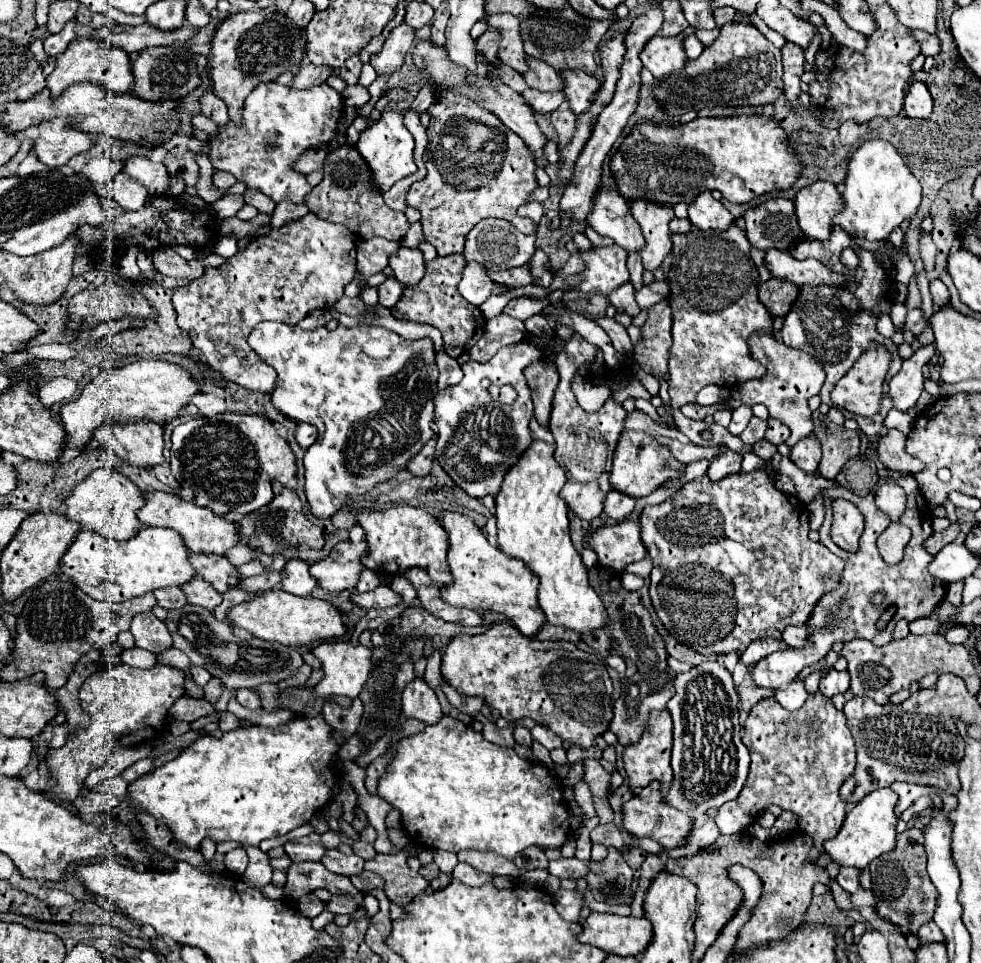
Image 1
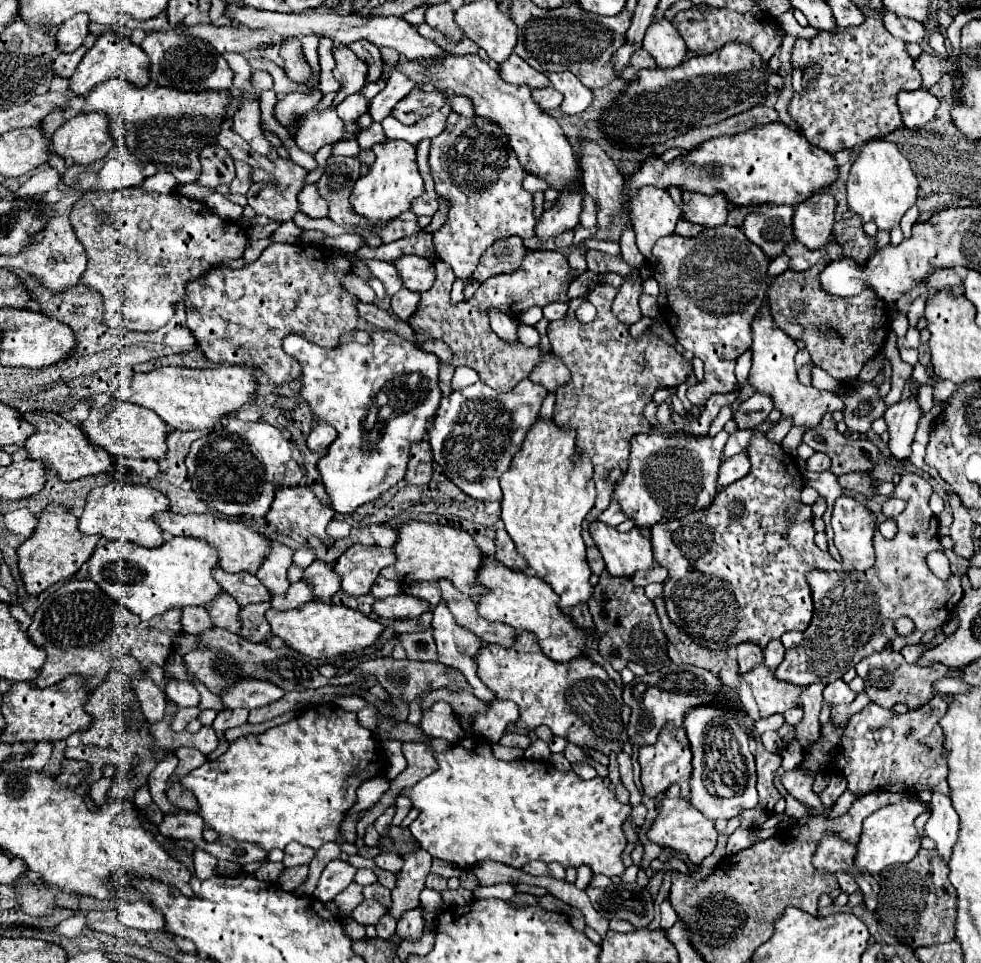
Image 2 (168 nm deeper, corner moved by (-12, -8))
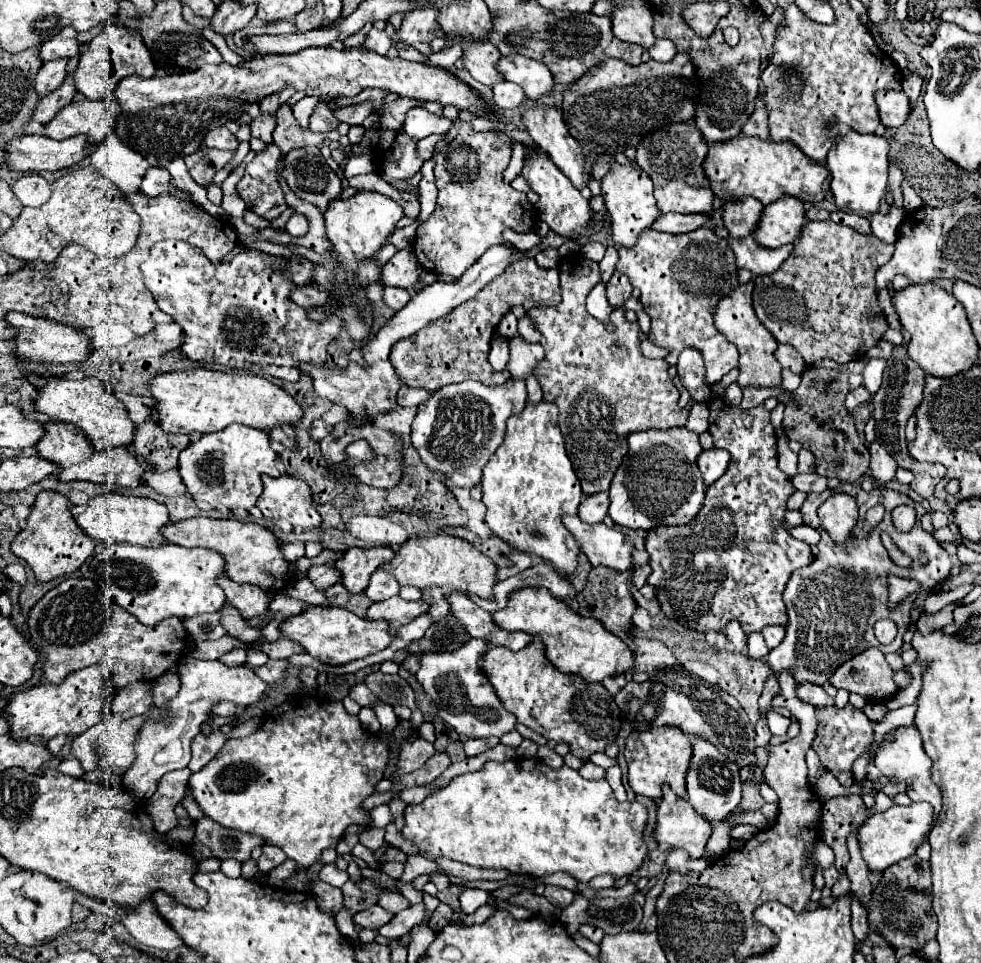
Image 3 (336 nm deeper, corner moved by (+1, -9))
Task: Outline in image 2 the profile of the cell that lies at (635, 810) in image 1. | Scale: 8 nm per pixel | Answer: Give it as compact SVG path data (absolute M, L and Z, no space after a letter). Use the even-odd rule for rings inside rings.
M672 785L664 797L660 797L660 811L648 829L648 839L658 843L660 847L668 847L674 851L682 851L694 865L700 865L704 857L708 857L716 847L716 829L710 819L706 819L698 809L694 809L686 799L680 799L678 785Z

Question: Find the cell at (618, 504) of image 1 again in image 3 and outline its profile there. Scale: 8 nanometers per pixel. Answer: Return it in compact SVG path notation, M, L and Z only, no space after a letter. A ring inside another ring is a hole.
M601 492L601 494L585 496L577 514L583 522L597 524L597 522L603 522L603 518L607 516L607 510L609 510L609 494Z

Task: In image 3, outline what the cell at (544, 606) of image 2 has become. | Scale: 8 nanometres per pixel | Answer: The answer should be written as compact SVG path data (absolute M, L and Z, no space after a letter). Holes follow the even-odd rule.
M523 588L509 596L505 610L493 614L493 620L505 630L521 630L539 636L545 642L545 652L551 664L565 674L577 674L585 682L603 682L609 676L627 674L635 668L631 648L595 618L585 618L565 606L563 600L551 596L547 588Z

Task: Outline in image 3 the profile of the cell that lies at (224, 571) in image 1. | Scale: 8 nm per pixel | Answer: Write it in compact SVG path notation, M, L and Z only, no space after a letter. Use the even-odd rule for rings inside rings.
M219 578L217 580L219 586L223 588L227 602L231 606L235 606L243 618L255 618L261 616L269 610L269 596L265 590L257 588L257 586L249 586L249 584L237 584L229 578Z

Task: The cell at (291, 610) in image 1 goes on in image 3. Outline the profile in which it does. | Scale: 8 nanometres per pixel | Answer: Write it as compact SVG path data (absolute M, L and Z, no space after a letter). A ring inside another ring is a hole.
M309 606L299 616L285 620L281 624L281 634L299 642L307 654L331 666L371 656L379 650L385 650L393 640L389 634L389 624L385 620L365 620L337 606Z

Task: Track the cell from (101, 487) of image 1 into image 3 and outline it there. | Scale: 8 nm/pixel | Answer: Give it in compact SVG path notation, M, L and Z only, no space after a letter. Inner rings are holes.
M101 494L91 498L85 510L75 518L83 532L95 540L103 542L127 542L127 544L141 544L141 546L163 546L165 536L161 528L169 524L169 512L163 504L151 498L135 498L135 496L121 496L121 494Z

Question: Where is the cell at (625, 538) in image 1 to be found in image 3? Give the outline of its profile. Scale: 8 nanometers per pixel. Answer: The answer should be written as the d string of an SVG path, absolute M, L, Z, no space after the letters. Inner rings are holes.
M577 516L563 518L567 530L575 536L591 566L609 566L619 572L631 570L633 538L619 528L607 528L605 524L585 524Z

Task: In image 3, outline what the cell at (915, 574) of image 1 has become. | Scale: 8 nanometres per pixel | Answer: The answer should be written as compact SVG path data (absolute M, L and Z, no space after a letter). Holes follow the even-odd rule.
M839 484L835 490L825 490L823 494L809 494L805 504L801 506L801 514L803 514L803 524L815 528L821 534L821 542L817 544L819 556L809 566L797 570L787 582L787 588L783 592L783 602L785 602L787 616L789 616L789 622L785 626L787 632L785 632L785 638L781 640L781 644L769 652L767 662L773 672L789 670L797 682L813 682L813 684L823 686L831 678L831 674L837 670L837 666L841 666L843 662L847 662L849 658L861 654L863 650L867 650L871 646L877 646L883 654L899 652L901 644L903 644L903 634L909 628L909 620L913 620L911 610L917 604L917 600L921 600L925 594L929 594L933 590L933 586L943 582L949 576L949 570L953 566L959 566L961 562L957 556L949 556L941 548L941 544L937 540L933 540L933 536L921 528L921 516L925 514L925 508L921 504L913 502L909 496L889 490L885 486L875 488L873 492L863 492L861 488L855 488L853 484ZM833 492L845 492L845 494L853 496L859 504L859 524L851 530L851 554L843 554L843 548L837 546L829 538L829 534L825 532L825 528L821 526L819 516L817 516L817 508ZM875 504L885 506L883 522L869 536L863 536L861 534L863 516L869 510L869 506L875 506ZM899 504L909 504L916 510L917 524L907 534L897 532L891 524L891 512ZM881 532L887 532L893 538L893 542L911 558L911 566L899 568L893 564L885 546L881 544L881 536L879 536ZM921 550L925 550L929 556L929 564L925 564L925 566L921 566L917 562ZM889 574L895 574L901 578L913 578L913 580L921 582L921 590L915 592L913 596L909 596L895 610L887 608L887 576ZM883 618L889 618L897 624L897 636L889 646L879 644L877 638L873 636L873 624Z

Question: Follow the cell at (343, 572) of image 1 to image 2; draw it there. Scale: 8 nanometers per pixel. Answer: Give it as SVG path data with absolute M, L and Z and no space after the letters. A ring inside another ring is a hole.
M352 545L334 565L334 573L342 579L342 591L360 597L370 593L380 571L396 561L392 549Z

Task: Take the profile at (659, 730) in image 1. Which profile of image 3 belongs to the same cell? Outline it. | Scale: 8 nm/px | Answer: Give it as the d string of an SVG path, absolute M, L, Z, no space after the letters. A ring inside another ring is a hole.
M663 726L651 732L629 734L625 744L625 760L629 764L629 784L635 794L659 800L661 786L669 784L677 796L685 794L685 774L689 768L689 758L693 754L693 740L691 736L683 734L673 726Z

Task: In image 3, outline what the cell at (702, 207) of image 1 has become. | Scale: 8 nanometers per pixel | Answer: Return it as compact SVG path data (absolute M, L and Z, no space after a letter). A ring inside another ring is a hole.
M675 122L663 126L655 132L645 134L637 144L635 162L643 172L647 172L655 184L655 200L663 214L707 214L711 212L713 192L709 188L709 180L703 170L703 162L707 156L707 142L693 122Z

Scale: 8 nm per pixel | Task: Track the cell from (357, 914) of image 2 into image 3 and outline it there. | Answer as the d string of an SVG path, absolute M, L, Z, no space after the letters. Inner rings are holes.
M379 904L355 914L355 924L361 928L371 928L371 930L379 930L383 924L387 924L393 918L393 914L389 914L387 910L383 910Z

